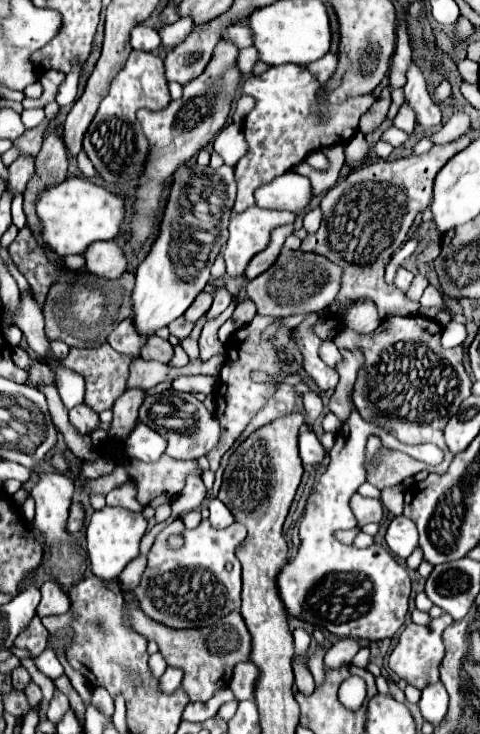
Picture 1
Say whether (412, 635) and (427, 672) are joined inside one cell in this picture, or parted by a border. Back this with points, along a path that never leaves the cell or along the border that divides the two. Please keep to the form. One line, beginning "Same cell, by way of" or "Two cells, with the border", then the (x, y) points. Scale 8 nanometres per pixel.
Same cell, by way of (418, 663)

